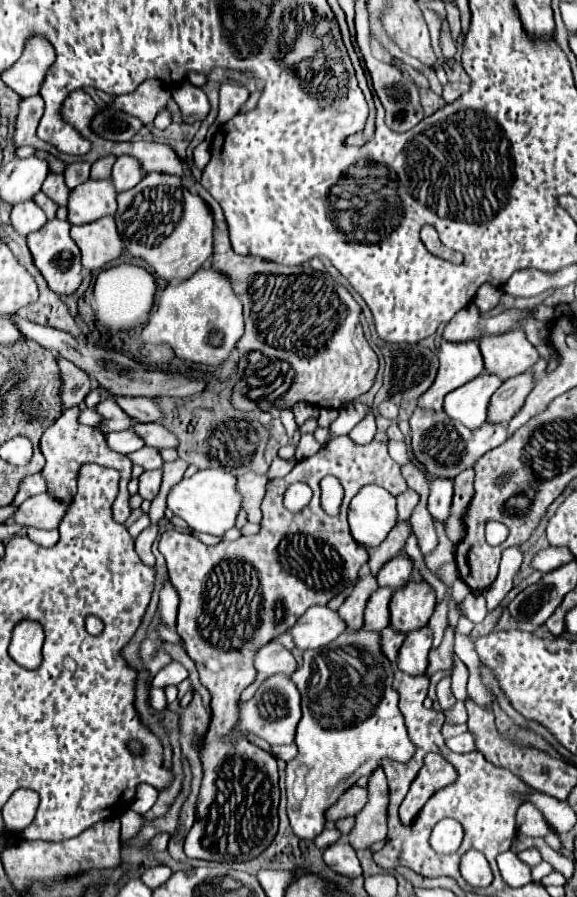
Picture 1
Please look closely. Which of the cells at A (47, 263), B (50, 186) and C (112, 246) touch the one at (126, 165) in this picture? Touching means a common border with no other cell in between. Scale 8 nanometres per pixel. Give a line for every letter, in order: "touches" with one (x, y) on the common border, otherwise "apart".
A: apart
B: apart
C: apart

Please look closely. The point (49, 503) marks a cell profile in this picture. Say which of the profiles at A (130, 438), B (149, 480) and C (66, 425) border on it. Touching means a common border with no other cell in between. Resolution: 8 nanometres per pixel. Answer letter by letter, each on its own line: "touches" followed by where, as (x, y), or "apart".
A: apart
B: apart
C: touches (57, 498)

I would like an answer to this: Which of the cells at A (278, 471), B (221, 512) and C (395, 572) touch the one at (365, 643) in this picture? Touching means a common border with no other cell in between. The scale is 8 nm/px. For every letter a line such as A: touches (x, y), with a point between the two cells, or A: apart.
A: apart
B: apart
C: apart

